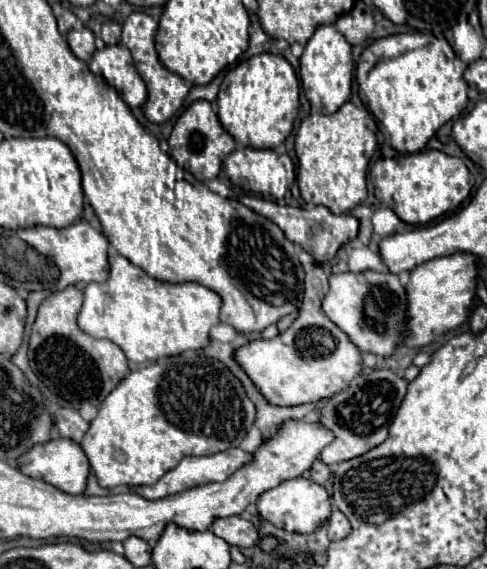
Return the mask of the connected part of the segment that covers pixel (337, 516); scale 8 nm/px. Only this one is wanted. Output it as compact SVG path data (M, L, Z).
M334 511L328 519L328 539L332 541L338 541L338 539L344 539L350 535L350 523L348 519L344 517L342 511Z

